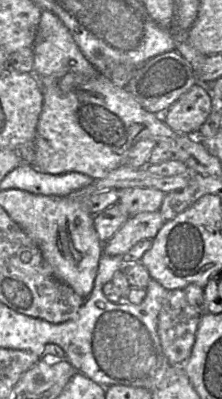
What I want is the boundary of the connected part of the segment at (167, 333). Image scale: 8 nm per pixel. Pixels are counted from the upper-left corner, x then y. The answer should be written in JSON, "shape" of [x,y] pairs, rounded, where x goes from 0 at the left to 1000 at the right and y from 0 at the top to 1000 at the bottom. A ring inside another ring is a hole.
{"shape":[[[824,724],[757,727],[712,787],[730,877],[779,915],[829,915],[860,890],[910,784],[842,757]]]}

